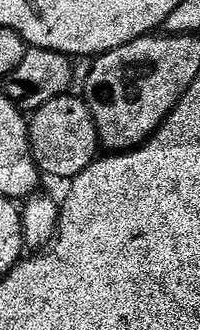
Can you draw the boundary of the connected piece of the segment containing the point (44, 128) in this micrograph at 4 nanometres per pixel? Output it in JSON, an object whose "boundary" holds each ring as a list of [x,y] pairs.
{"boundary":[[[67,93],[58,100],[50,100],[50,104],[42,104],[42,108],[31,115],[28,135],[32,141],[32,155],[41,175],[71,180],[77,178],[98,157],[101,144],[94,116],[83,97],[72,97],[71,93]]]}

